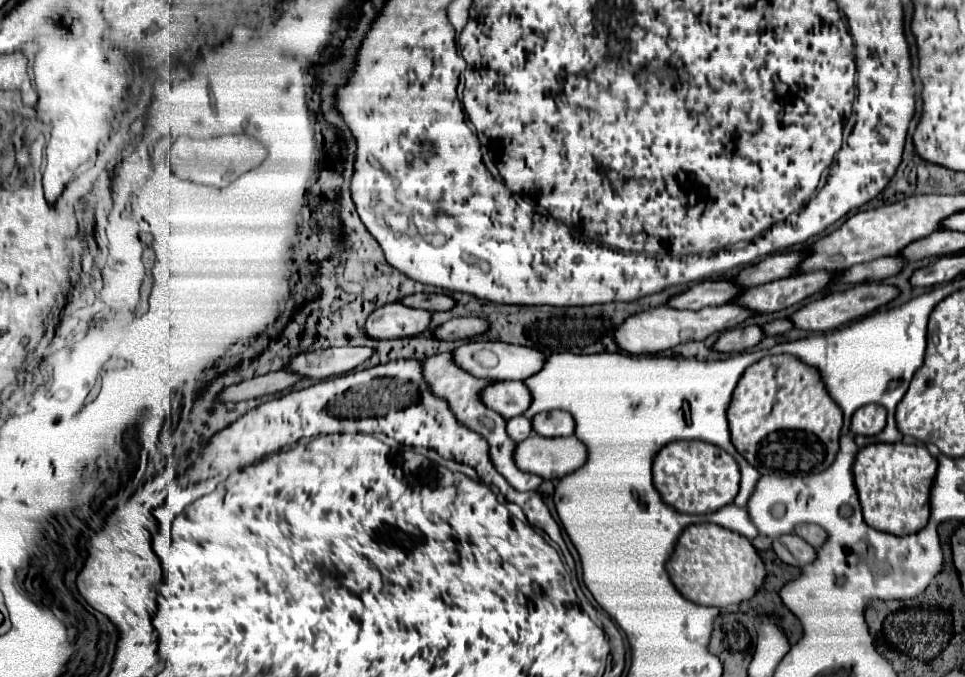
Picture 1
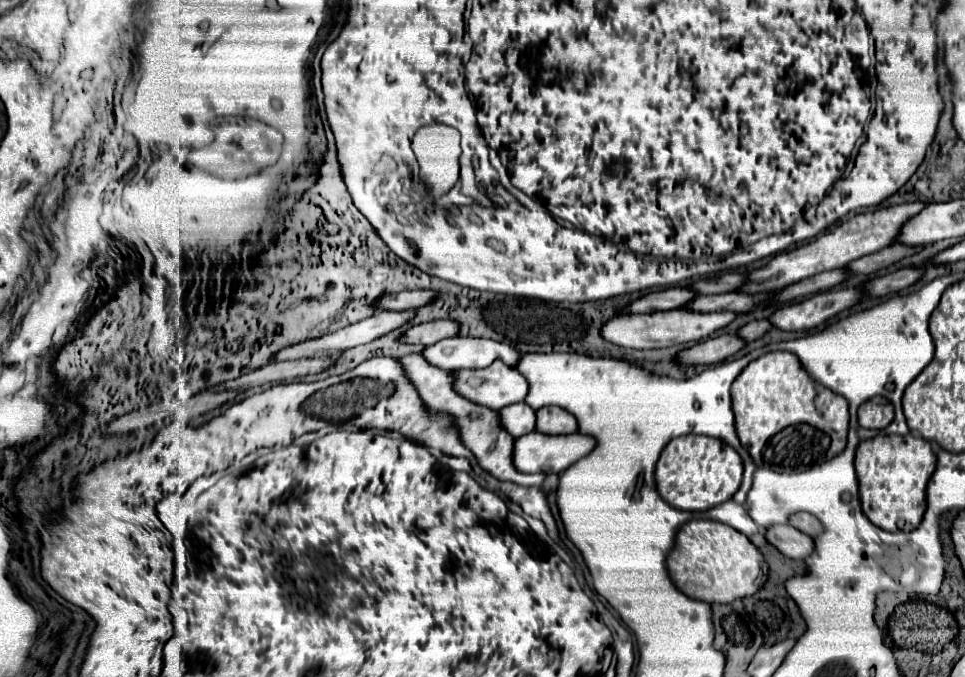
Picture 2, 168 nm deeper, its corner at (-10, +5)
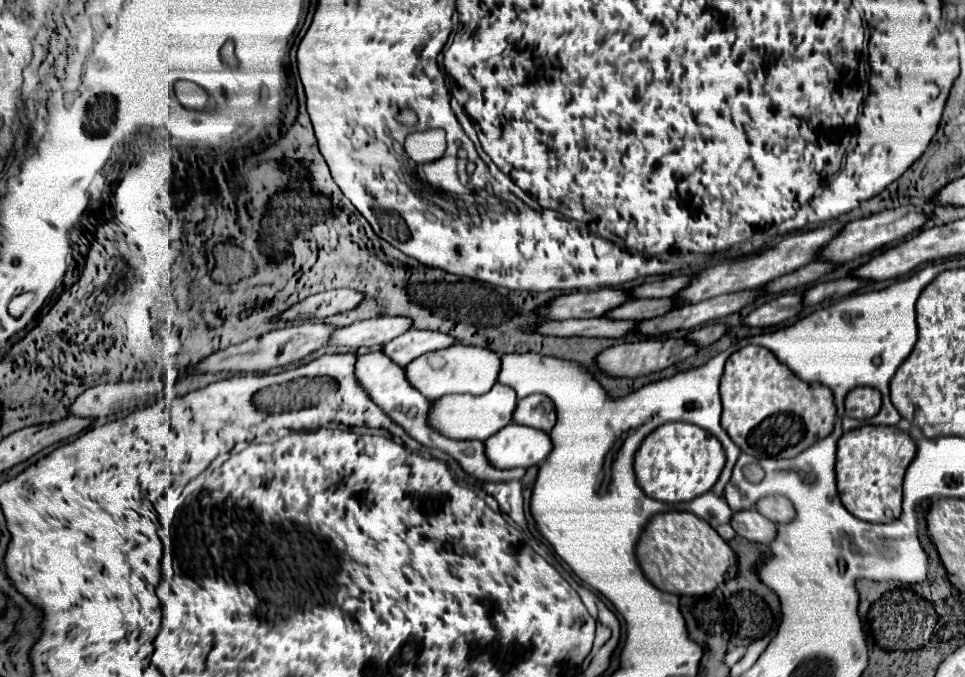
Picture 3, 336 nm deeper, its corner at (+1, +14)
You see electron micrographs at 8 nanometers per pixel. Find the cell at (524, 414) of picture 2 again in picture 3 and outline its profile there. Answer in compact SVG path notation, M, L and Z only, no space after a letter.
M496 382L490 392L482 396L472 394L448 394L430 402L428 426L452 440L488 440L492 434L502 430L512 422L512 412L516 408L516 392L510 386Z

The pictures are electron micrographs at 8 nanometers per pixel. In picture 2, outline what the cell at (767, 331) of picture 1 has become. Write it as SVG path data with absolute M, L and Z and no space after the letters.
M757 319L757 321L749 321L747 325L743 325L737 333L745 339L745 341L755 341L759 337L763 337L767 331L773 329L773 323L769 319Z

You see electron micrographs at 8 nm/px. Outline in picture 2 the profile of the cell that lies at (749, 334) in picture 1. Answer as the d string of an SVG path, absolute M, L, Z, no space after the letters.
M733 333L727 335L719 335L715 339L707 339L691 349L681 351L679 361L683 363L705 363L705 365L713 365L713 363L721 363L727 357L735 355L737 351L741 351L745 347L745 341Z

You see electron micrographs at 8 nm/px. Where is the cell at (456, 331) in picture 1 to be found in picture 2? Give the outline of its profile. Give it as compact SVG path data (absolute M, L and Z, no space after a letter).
M439 319L439 321L429 321L423 325L413 325L403 341L407 343L417 343L417 345L435 345L443 339L449 337L457 337L459 335L459 321L451 321L451 319Z

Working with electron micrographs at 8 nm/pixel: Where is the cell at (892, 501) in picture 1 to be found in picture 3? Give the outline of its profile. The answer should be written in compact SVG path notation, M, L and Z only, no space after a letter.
M864 424L844 432L836 450L836 486L842 506L852 516L866 522L886 522L886 516L896 520L902 512L904 472L914 460L914 454L916 444L912 436L898 426Z

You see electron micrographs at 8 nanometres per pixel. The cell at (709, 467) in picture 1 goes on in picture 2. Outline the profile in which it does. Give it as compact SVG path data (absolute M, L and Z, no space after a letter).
M707 435L675 437L663 449L655 471L659 495L671 507L685 511L707 511L711 507L729 501L737 493L741 477L743 477L743 461L739 453L725 441Z

